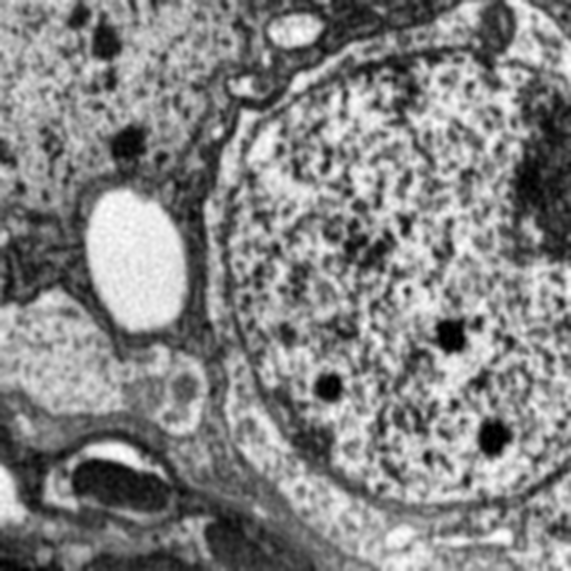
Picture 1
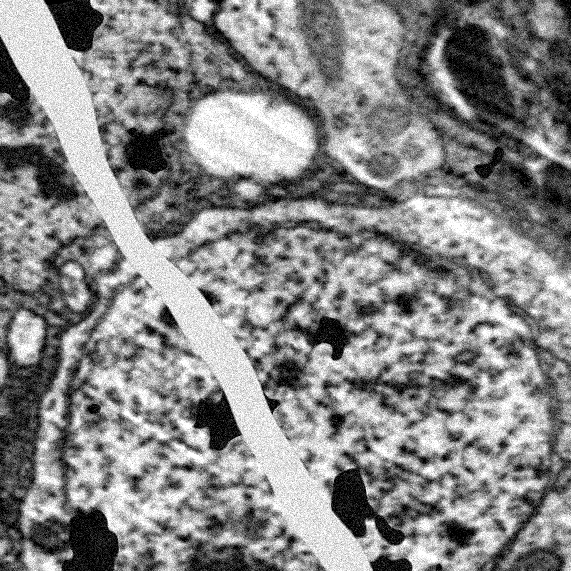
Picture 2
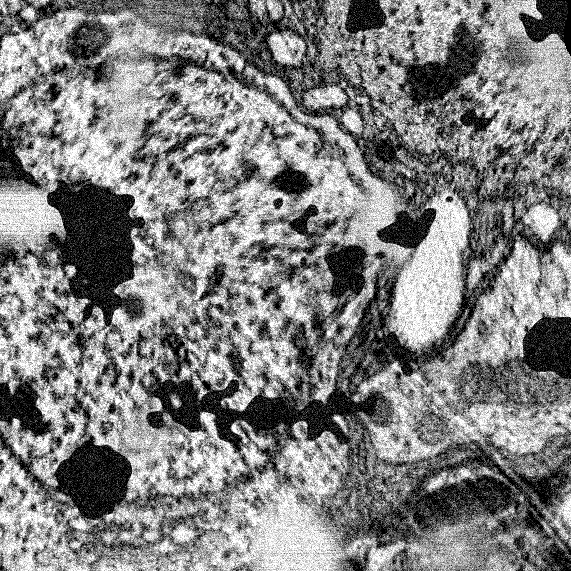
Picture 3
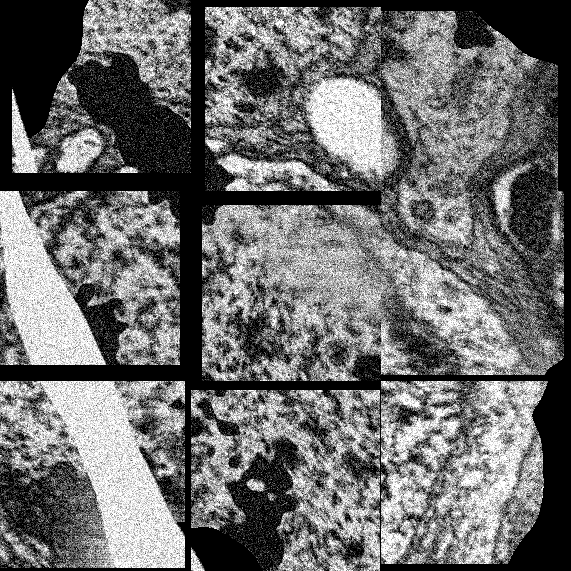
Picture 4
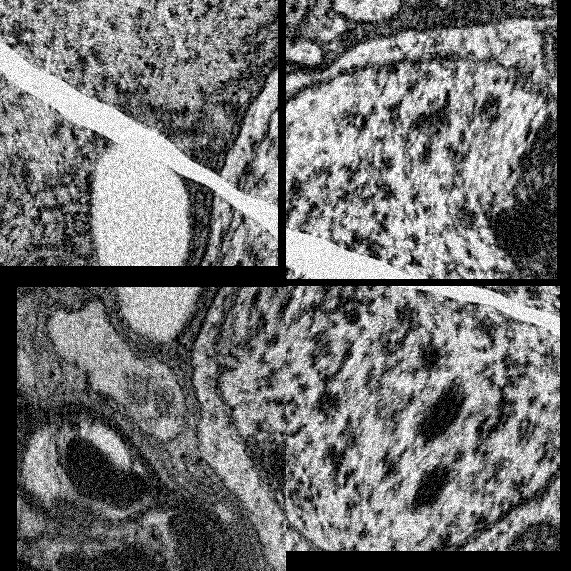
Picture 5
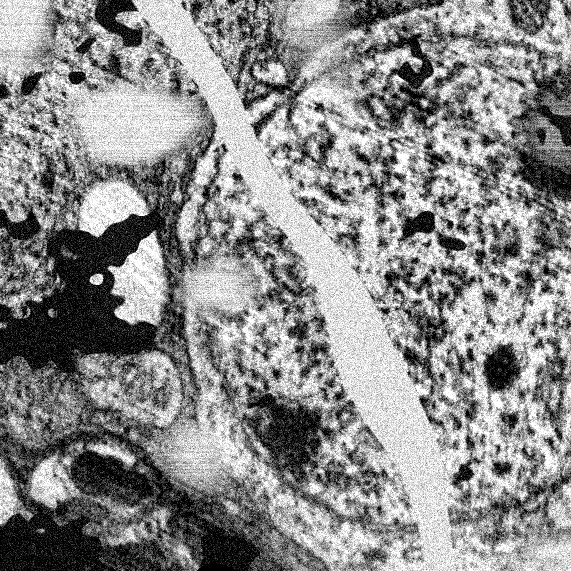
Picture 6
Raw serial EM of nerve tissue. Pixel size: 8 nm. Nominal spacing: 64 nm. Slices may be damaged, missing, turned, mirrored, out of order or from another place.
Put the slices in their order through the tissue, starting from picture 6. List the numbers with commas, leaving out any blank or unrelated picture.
6, 5, 1, 4, 2, 3

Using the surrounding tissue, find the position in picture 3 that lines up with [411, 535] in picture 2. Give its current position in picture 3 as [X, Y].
[30, 357]

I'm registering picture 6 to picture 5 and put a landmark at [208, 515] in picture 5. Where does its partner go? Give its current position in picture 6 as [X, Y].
[211, 511]

